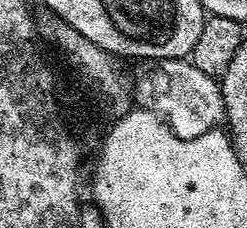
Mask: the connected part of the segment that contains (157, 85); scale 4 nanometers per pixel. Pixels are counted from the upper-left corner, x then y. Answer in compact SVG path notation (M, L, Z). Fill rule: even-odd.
M161 59L145 67L136 83L139 106L160 116L177 137L189 139L194 133L212 131L225 122L224 98L213 76L202 73L188 59Z

